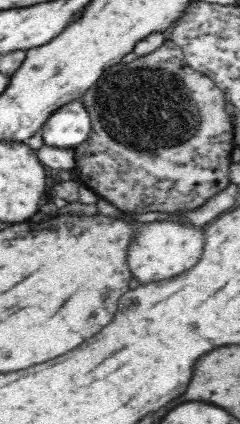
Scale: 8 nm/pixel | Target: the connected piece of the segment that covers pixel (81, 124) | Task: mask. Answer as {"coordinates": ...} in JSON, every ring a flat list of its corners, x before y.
{"coordinates":[[78,101,62,106,42,126,42,138,48,146,75,148,85,142,92,126,89,113]]}

